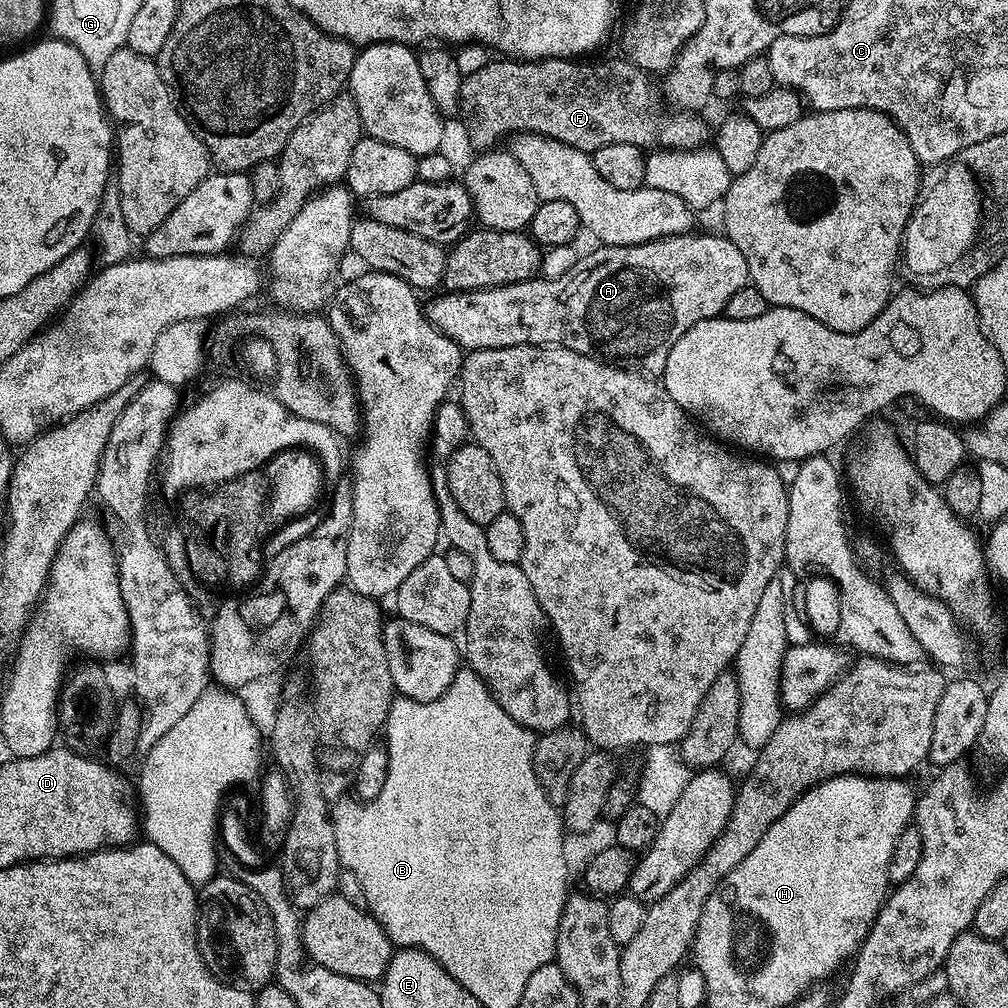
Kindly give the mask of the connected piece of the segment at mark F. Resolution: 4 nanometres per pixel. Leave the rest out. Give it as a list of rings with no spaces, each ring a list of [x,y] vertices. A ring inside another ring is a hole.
[[[496,58],[500,60],[492,60],[489,64],[484,64],[481,68],[476,68],[471,73],[470,71],[465,75],[464,81],[462,82],[462,90],[460,91],[460,111],[458,113],[459,119],[464,119],[464,124],[468,127],[468,140],[470,143],[476,147],[476,150],[492,150],[497,147],[496,144],[499,142],[503,136],[511,137],[513,134],[531,134],[533,136],[545,136],[546,138],[550,138],[551,140],[557,140],[558,142],[562,142],[563,144],[569,144],[570,146],[574,146],[578,150],[582,150],[586,153],[594,153],[597,152],[599,148],[602,146],[610,146],[614,142],[630,142],[634,146],[638,146],[639,148],[645,150],[675,150],[677,152],[691,152],[693,148],[703,148],[705,145],[709,143],[708,140],[708,124],[703,120],[703,115],[697,114],[695,112],[686,112],[683,110],[673,110],[665,101],[662,99],[661,93],[659,91],[656,92],[652,89],[652,80],[653,77],[649,75],[649,73],[643,72],[642,69],[639,68],[637,64],[633,64],[631,60],[627,58],[619,58],[620,60],[608,60],[605,64],[584,64],[588,62],[581,62],[579,59],[573,58],[571,60],[518,60],[515,58]]]

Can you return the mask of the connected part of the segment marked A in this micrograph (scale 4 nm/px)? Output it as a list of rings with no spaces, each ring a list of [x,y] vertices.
[[[685,234],[683,236],[666,236],[662,240],[651,240],[645,244],[631,244],[630,246],[596,246],[589,256],[584,256],[569,272],[556,276],[553,280],[540,280],[533,278],[523,280],[517,284],[507,284],[497,288],[479,288],[473,292],[449,292],[426,304],[426,315],[428,321],[446,338],[450,338],[462,350],[475,350],[478,348],[505,348],[506,346],[522,346],[523,344],[543,344],[558,348],[569,348],[586,358],[601,360],[603,364],[613,364],[616,368],[627,368],[645,374],[663,373],[666,366],[666,358],[670,358],[670,350],[674,350],[674,342],[690,330],[700,320],[712,320],[721,315],[730,302],[730,298],[737,290],[742,290],[749,283],[748,267],[746,258],[738,251],[738,246],[730,242],[727,236],[696,236],[697,234]]]

